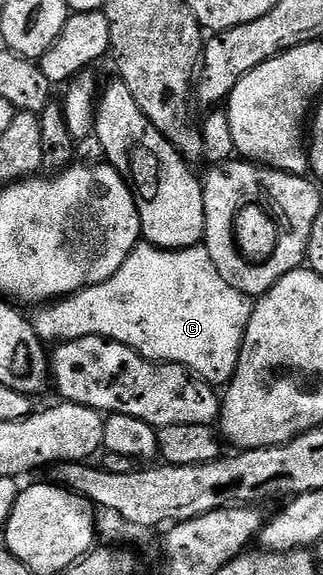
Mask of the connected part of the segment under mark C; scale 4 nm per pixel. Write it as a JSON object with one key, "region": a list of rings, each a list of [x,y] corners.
{"region":[[[140,243],[127,254],[125,263],[121,263],[121,267],[112,277],[105,279],[100,285],[89,285],[86,289],[81,289],[74,295],[68,295],[62,299],[55,299],[50,303],[40,304],[38,308],[36,308],[39,310],[33,315],[30,314],[29,320],[31,326],[35,328],[35,333],[39,336],[39,340],[44,343],[76,341],[82,337],[104,337],[110,341],[121,343],[133,351],[137,351],[143,357],[147,357],[151,361],[170,363],[172,365],[184,365],[184,367],[190,369],[195,376],[206,381],[208,385],[212,387],[223,387],[226,386],[231,376],[237,371],[239,352],[243,346],[243,336],[245,335],[247,324],[251,318],[252,308],[252,298],[248,297],[246,293],[242,293],[240,289],[229,287],[229,283],[225,283],[225,279],[221,279],[221,271],[217,271],[217,267],[213,263],[213,259],[209,255],[209,251],[206,247],[196,247],[194,249],[158,249],[156,245]]]}

